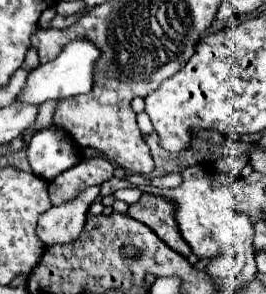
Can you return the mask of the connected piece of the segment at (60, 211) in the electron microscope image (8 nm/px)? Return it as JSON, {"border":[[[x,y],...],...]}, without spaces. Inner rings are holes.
{"border":[[[93,185],[87,191],[83,191],[77,199],[45,211],[35,227],[35,233],[41,239],[41,243],[49,247],[75,241],[77,235],[81,233],[81,227],[85,225],[89,205],[97,197],[99,197],[99,187]]]}

